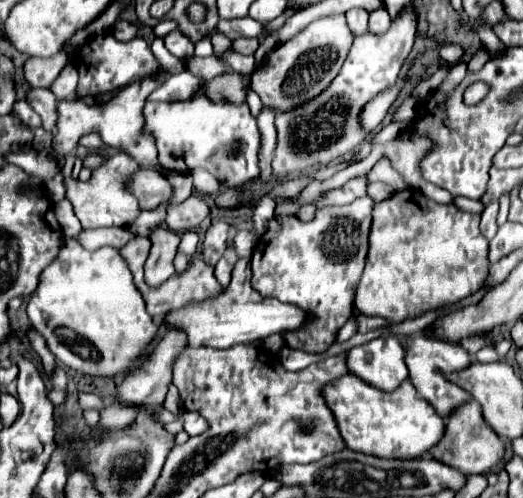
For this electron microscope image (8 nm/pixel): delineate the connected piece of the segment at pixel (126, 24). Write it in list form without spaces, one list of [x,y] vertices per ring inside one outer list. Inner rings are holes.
[[[118,19],[112,28],[114,37],[121,42],[127,42],[137,36],[138,28],[133,22]]]

